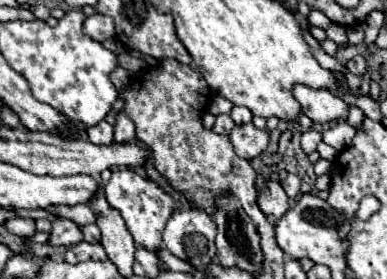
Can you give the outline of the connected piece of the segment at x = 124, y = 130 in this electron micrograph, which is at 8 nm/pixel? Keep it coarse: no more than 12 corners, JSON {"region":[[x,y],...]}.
{"region":[[123,112],[117,114],[115,142],[135,138],[133,122]]}

